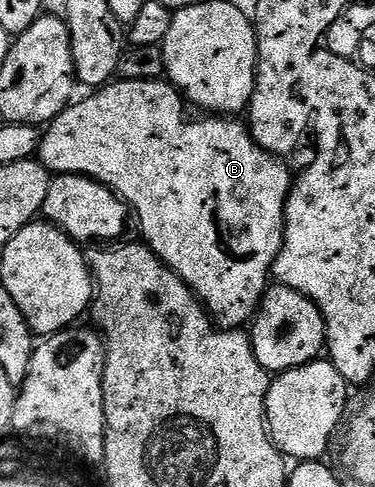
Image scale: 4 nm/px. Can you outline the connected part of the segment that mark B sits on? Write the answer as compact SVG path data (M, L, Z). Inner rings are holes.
M114 80L91 94L91 98L67 106L45 127L37 161L51 175L84 174L110 187L123 198L137 221L142 221L145 245L188 284L211 319L224 330L245 327L245 322L247 325L258 313L282 247L286 197L292 185L292 173L282 163L285 161L259 148L249 129L238 120L206 116L203 122L186 122L184 99L169 81Z

